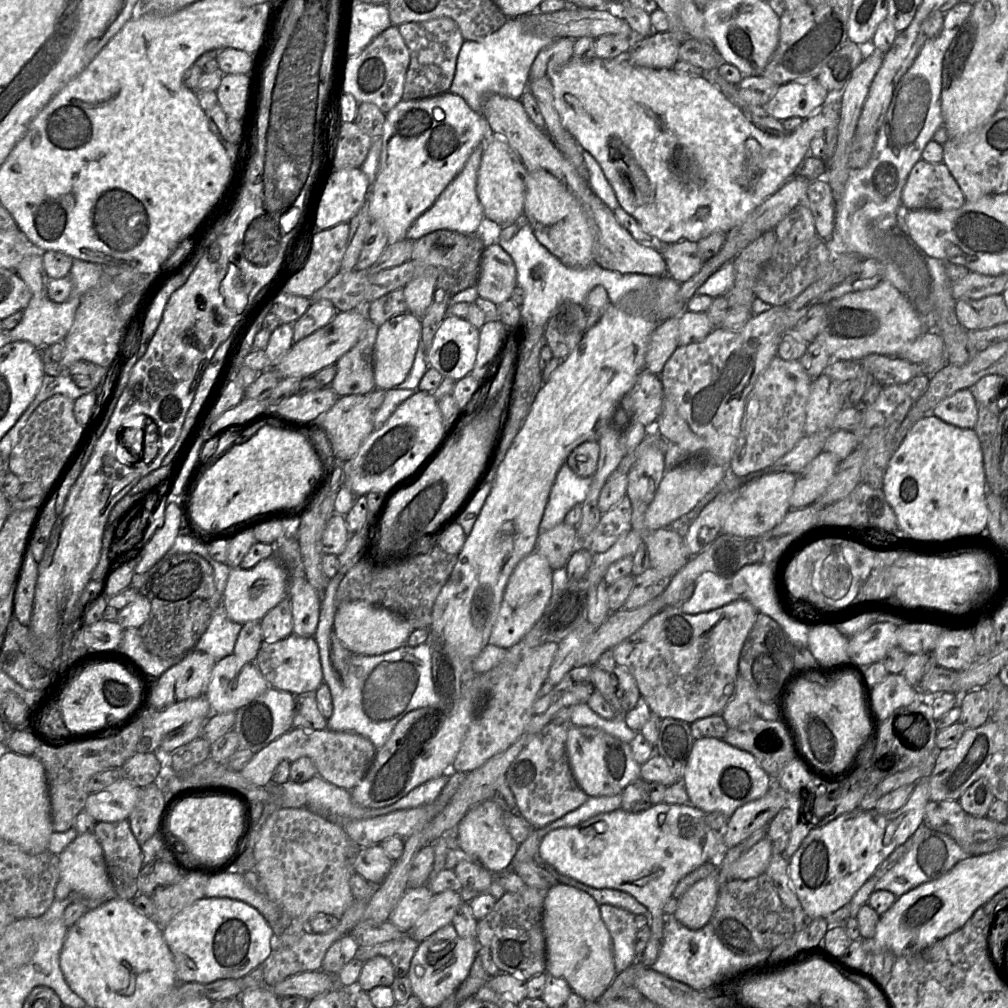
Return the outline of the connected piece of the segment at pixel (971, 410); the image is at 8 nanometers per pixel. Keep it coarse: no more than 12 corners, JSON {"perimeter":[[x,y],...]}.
{"perimeter":[[961,389],[933,414],[963,429],[974,429],[978,402]]}

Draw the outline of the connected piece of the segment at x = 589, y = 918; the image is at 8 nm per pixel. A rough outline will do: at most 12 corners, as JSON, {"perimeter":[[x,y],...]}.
{"perimeter":[[557,884],[542,927],[546,973],[598,1001],[616,977],[587,892]]}

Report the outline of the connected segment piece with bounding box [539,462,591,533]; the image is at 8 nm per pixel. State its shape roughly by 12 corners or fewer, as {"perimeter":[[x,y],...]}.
{"perimeter":[[565,462],[545,506],[539,533],[564,521],[582,504],[591,478],[576,475]]}

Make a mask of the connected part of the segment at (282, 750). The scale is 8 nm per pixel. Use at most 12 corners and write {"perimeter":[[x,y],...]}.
{"perimeter":[[292,728],[240,770],[258,786],[309,757],[351,790],[377,751],[354,732]]}

